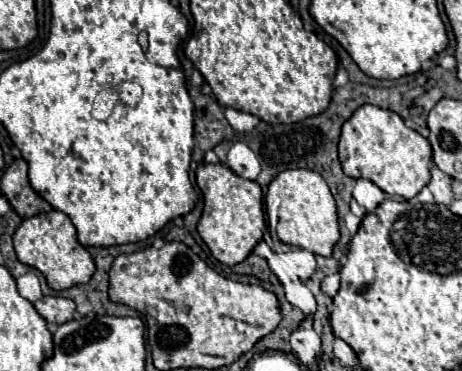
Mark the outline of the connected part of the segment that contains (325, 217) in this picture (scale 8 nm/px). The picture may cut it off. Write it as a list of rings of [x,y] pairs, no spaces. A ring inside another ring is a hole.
[[[288,169],[276,175],[276,179],[268,187],[266,211],[272,213],[272,217],[276,213],[278,217],[276,233],[282,243],[302,247],[322,257],[332,255],[332,249],[340,239],[338,215],[336,215],[334,197],[320,173],[310,169]]]

